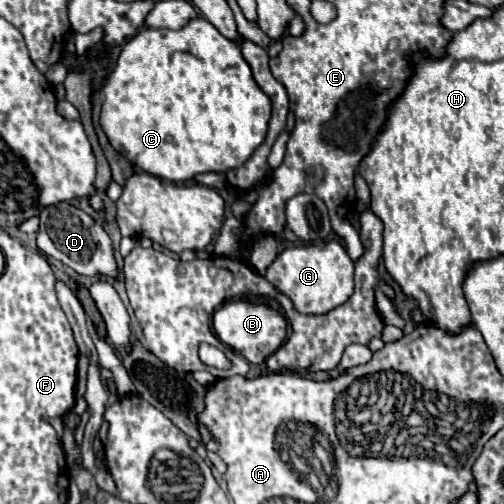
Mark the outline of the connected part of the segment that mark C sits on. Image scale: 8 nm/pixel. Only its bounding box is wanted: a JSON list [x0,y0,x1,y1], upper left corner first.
[100,17,270,183]

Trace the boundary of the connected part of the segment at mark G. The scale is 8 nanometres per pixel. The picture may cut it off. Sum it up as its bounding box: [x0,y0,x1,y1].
[266,241,354,315]

